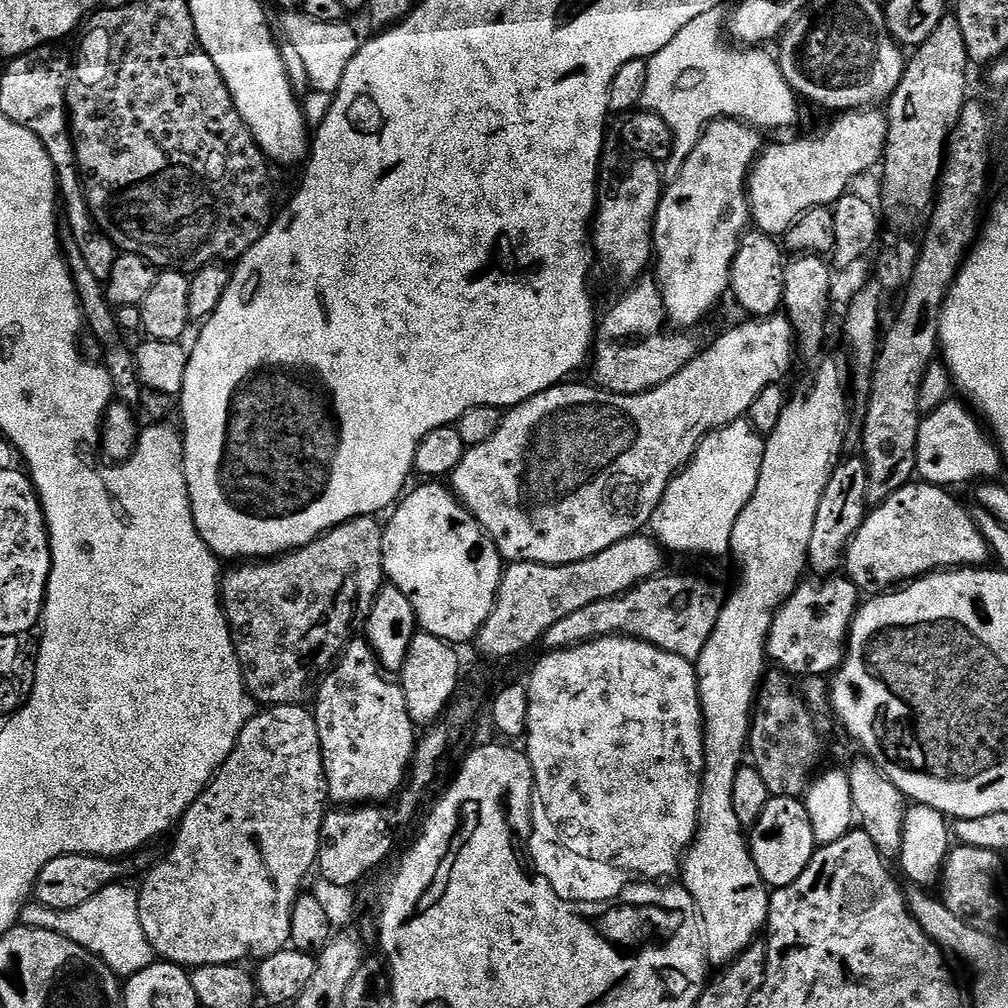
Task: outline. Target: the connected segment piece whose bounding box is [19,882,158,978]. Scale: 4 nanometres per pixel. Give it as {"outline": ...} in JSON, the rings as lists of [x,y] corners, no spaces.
{"outline":[[[127,883],[111,884],[102,889],[94,898],[82,902],[82,906],[74,906],[74,910],[56,912],[44,904],[25,903],[20,911],[19,923],[30,928],[41,928],[62,934],[70,938],[70,942],[78,942],[90,954],[102,958],[106,966],[121,978],[138,974],[138,970],[146,970],[146,966],[157,963],[156,952],[146,938],[146,930],[142,930],[140,917],[140,898],[135,887],[127,888]]]}

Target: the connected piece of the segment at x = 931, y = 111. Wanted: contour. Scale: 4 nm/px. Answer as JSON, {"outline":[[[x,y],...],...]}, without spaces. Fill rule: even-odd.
{"outline":[[[949,14],[938,22],[934,34],[926,38],[907,57],[904,65],[904,77],[900,85],[893,90],[886,104],[888,118],[888,137],[884,147],[884,208],[883,215],[888,215],[886,224],[896,232],[912,232],[925,223],[936,203],[936,186],[940,182],[940,171],[944,169],[944,158],[948,150],[948,141],[956,129],[962,110],[970,99],[968,93],[968,68],[970,61],[966,50],[966,38],[962,38],[962,26],[958,26],[955,15]]]}

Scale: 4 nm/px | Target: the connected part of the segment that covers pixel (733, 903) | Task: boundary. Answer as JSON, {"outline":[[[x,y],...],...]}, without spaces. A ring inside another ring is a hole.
{"outline":[[[821,359],[820,365],[816,368],[816,373],[812,376],[812,385],[808,388],[808,393],[800,397],[798,400],[789,399],[784,405],[782,414],[778,418],[778,422],[774,426],[774,430],[767,433],[764,440],[764,453],[762,454],[762,470],[758,474],[758,486],[754,490],[754,494],[750,498],[750,502],[746,502],[746,506],[742,510],[742,514],[738,514],[738,522],[734,522],[734,534],[732,535],[732,547],[730,549],[731,559],[736,559],[736,568],[740,571],[740,581],[736,584],[736,589],[732,593],[727,593],[724,609],[718,614],[718,622],[714,626],[714,634],[710,634],[710,642],[706,642],[706,646],[702,650],[702,654],[694,661],[696,670],[696,679],[700,682],[700,709],[704,715],[704,777],[702,778],[702,786],[700,787],[700,809],[698,810],[698,822],[696,823],[696,838],[688,847],[682,861],[682,886],[694,898],[698,919],[702,925],[702,935],[704,937],[704,946],[708,953],[708,962],[713,969],[720,970],[731,964],[734,958],[738,958],[738,954],[742,954],[742,950],[749,946],[757,939],[756,936],[765,931],[768,923],[768,897],[770,889],[764,883],[764,879],[758,874],[758,866],[754,866],[754,858],[752,857],[752,849],[750,847],[749,837],[746,835],[746,830],[738,822],[738,817],[734,814],[734,777],[737,776],[738,770],[742,767],[746,760],[746,749],[748,746],[748,729],[750,727],[750,717],[754,711],[754,705],[758,695],[758,689],[766,675],[766,653],[768,651],[768,635],[772,626],[772,618],[775,612],[783,606],[786,601],[794,594],[794,590],[805,579],[806,569],[808,568],[808,551],[810,550],[810,534],[814,534],[814,518],[818,515],[818,502],[822,502],[822,494],[826,490],[826,486],[830,482],[830,474],[836,469],[836,465],[842,459],[840,451],[844,448],[844,435],[848,432],[848,414],[846,412],[846,400],[842,396],[842,392],[846,390],[846,378],[842,376],[840,364],[836,360]]]}

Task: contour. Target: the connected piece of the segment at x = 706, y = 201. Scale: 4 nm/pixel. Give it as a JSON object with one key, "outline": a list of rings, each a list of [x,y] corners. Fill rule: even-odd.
{"outline":[[[742,120],[712,121],[694,150],[679,165],[672,185],[663,189],[652,227],[654,272],[664,293],[669,325],[692,330],[729,291],[730,270],[741,238],[750,228],[748,177],[762,151],[761,133]]]}

